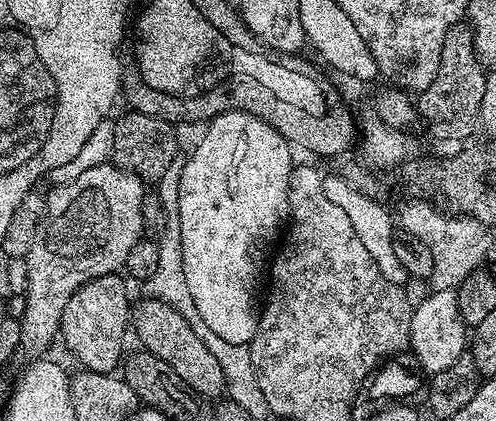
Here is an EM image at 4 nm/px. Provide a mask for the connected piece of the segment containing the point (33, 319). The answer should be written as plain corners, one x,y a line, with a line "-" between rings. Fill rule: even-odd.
105,164
103,166
95,166
86,172
82,172
82,176
65,181
64,186
56,186
52,191
47,191
46,194
46,209
44,219
38,228
38,232
34,236
34,244
30,244
30,252
27,256
28,264
28,289
23,291
25,298
25,312
18,319
20,324
20,350
33,350
36,356
40,356
44,349
51,344
52,341
57,341
60,332
60,317
66,308
66,304
70,304
70,296
74,296
74,292
82,284
86,284
92,278
98,276
106,276
107,274
115,274
124,270
124,261
126,256
130,256
130,248
134,248
134,244
138,244
142,240
144,234
144,221
142,220
142,204
146,193
145,183
140,181
137,174
132,174
128,170
122,169
121,166
115,164

